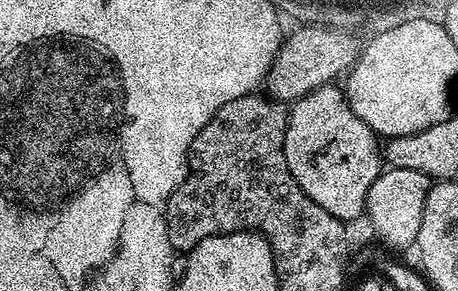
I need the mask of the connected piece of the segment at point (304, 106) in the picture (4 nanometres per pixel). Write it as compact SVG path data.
M325 85L291 104L284 152L294 181L314 205L322 205L326 213L345 221L364 215L366 193L382 170L382 143L350 109L341 88Z

